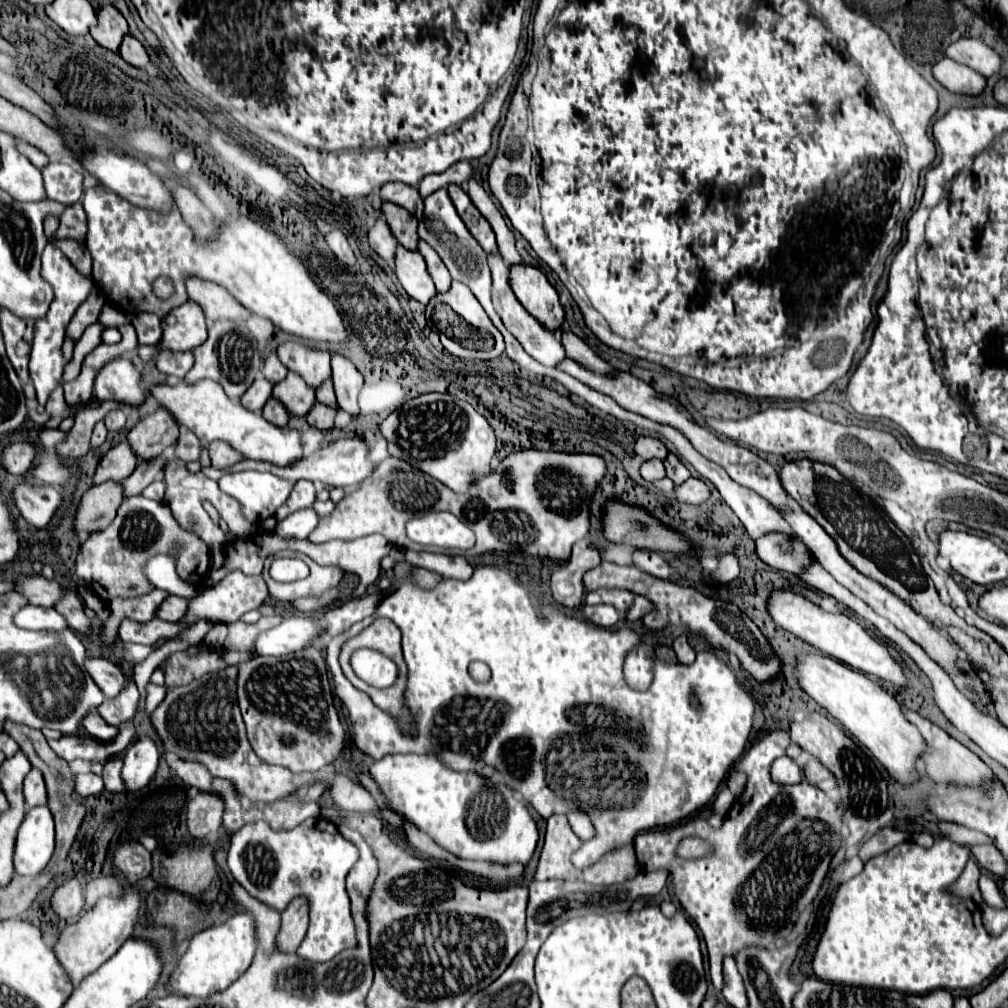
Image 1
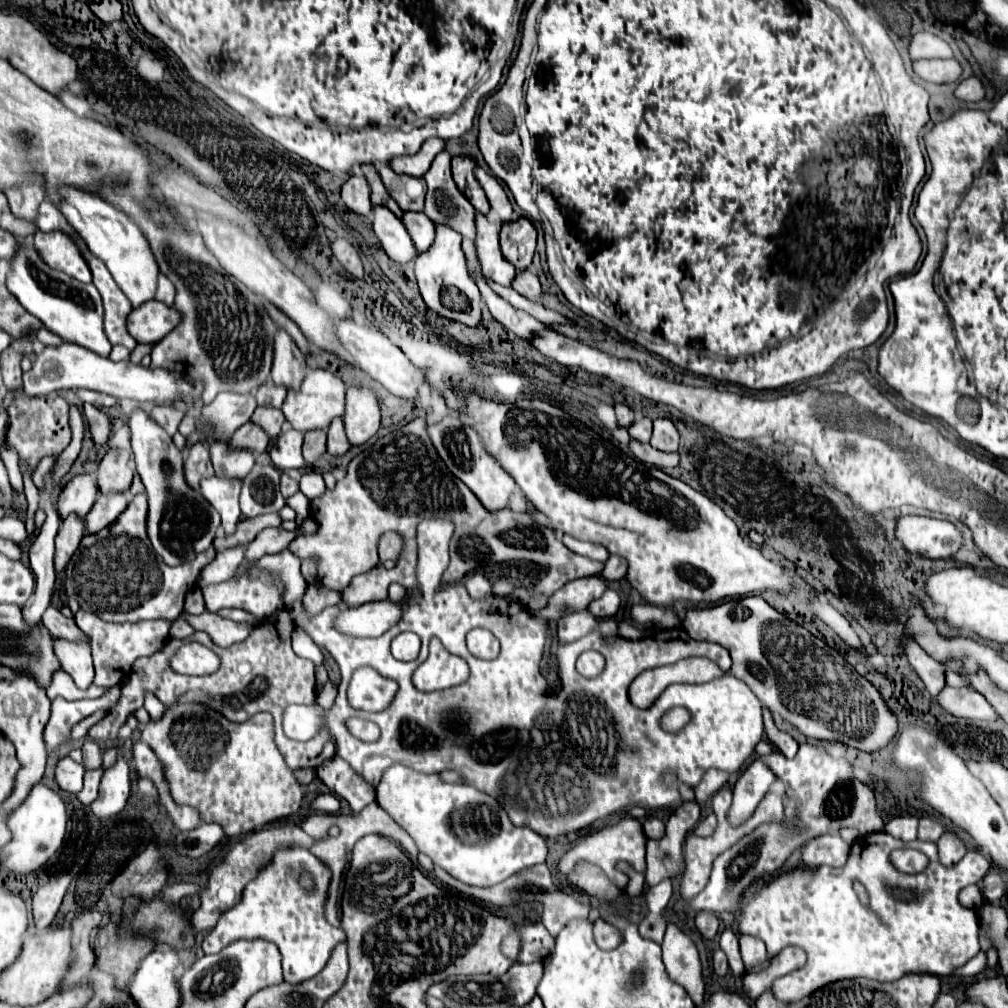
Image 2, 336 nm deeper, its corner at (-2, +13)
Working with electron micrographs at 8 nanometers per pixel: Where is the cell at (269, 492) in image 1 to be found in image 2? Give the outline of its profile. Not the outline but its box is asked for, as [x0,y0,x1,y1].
[200,476,242,534]

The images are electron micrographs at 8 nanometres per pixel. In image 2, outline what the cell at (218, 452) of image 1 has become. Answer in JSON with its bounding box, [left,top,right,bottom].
[184,442,214,488]

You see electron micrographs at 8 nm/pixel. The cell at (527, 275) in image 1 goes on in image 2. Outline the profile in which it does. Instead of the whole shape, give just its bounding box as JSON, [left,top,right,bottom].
[500,218,536,270]

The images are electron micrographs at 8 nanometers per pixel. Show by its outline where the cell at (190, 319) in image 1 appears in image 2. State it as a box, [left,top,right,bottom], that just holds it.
[128,300,182,344]

